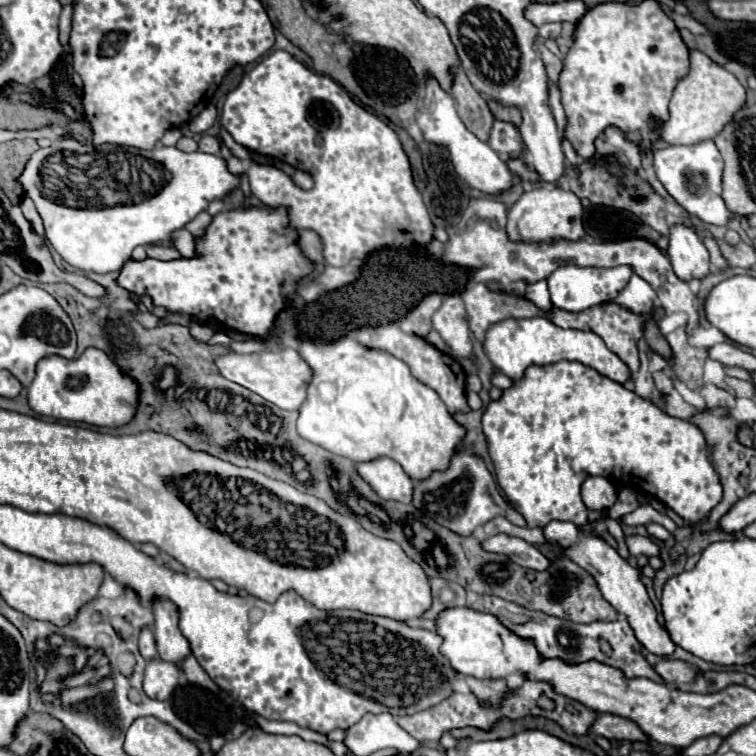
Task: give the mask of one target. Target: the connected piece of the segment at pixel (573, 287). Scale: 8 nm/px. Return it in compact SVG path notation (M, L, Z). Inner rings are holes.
M560 266L560 270L554 270L548 276L548 288L552 304L560 310L568 312L582 312L586 308L592 308L596 304L604 304L614 300L624 286L628 284L632 276L630 266L616 266L608 270L592 270L592 268L580 268L580 266Z

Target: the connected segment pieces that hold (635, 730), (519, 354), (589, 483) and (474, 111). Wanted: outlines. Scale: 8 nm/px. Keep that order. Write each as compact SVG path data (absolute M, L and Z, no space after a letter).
M596 714L596 722L592 722L588 734L604 736L608 740L648 740L646 734L632 720L614 714Z
M526 318L526 320L504 320L494 324L486 332L486 340L482 342L484 352L488 354L490 362L510 376L512 380L522 378L522 372L530 364L554 364L560 360L574 360L582 362L600 374L624 384L630 380L628 366L604 344L604 340L594 332L582 332L582 330L564 330L556 324L552 324L548 318Z
M592 476L582 484L582 500L588 510L606 510L618 498L618 490L602 476Z
M454 68L456 80L452 86L452 96L456 100L458 116L464 122L464 126L476 134L482 142L490 140L490 130L496 118L492 118L492 112L486 104L486 100L480 96L480 92L468 82L466 74L460 68Z

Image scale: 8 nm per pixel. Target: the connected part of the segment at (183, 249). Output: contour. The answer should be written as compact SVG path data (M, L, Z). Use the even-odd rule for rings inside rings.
M176 230L176 234L172 234L170 242L182 256L186 256L186 258L194 256L194 236L188 230Z

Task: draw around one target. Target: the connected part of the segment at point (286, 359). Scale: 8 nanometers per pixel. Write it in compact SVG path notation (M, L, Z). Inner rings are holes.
M294 348L268 350L262 356L242 356L236 352L228 352L216 358L216 366L224 378L260 394L282 410L298 410L304 404L308 382L312 380L312 370L308 370L308 364L304 362L304 358L300 358L300 354L296 354Z

